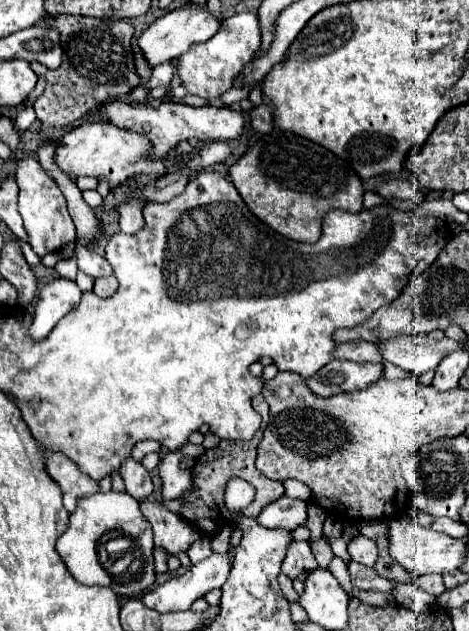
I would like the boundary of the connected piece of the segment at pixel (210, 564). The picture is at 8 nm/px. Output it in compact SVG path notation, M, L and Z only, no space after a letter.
M212 552L212 556L208 556L202 562L192 564L180 578L172 578L162 582L158 588L150 590L148 594L144 594L142 602L158 612L178 612L178 610L190 610L192 602L202 598L206 592L214 590L214 588L222 588L224 582L228 580L228 572L232 570L232 560L228 554L222 552Z

